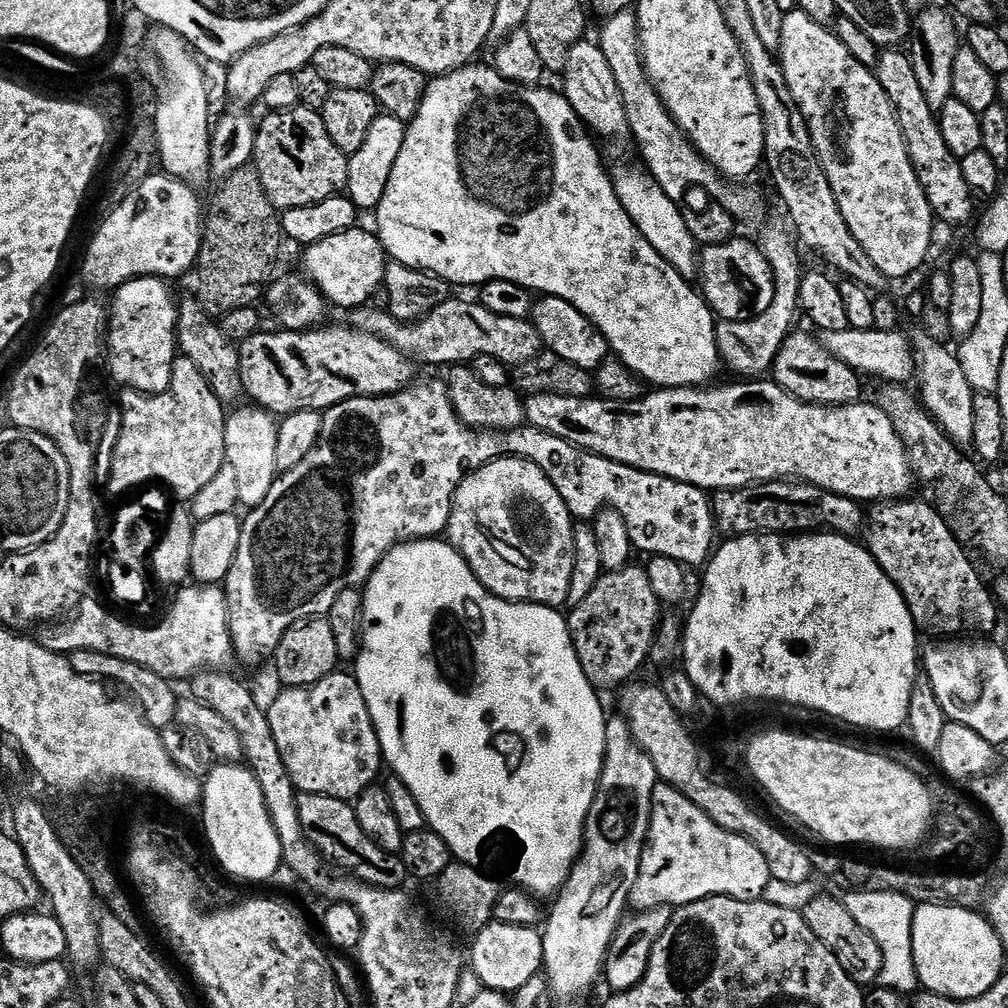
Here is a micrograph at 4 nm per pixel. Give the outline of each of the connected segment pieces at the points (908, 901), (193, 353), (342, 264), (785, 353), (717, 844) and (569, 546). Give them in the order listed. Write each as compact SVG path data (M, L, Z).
M848 890L848 893L843 893L842 899L846 910L850 910L851 916L857 920L858 926L862 926L862 930L869 932L870 938L878 942L878 950L882 950L882 970L879 983L901 994L915 993L921 987L914 966L914 950L912 949L912 923L917 905L909 896L903 896L897 892Z
M189 294L178 304L180 322L178 325L178 348L181 353L206 378L210 390L225 406L236 406L241 403L240 396L245 395L244 383L240 377L240 349L225 334L223 327L209 316L195 295Z
M357 226L348 232L339 232L309 244L303 249L307 279L320 289L320 293L333 305L351 310L369 303L375 292L381 291L386 267L386 253L379 236L363 232Z
M793 331L785 336L770 369L771 379L779 388L784 388L803 404L819 404L822 408L841 408L843 404L854 404L861 399L861 373L855 372L842 362L819 339L804 332Z
M657 783L652 799L652 817L648 840L644 843L631 903L640 908L659 904L679 906L711 896L729 896L735 900L758 900L772 879L766 858L746 838L718 826L701 808L694 806L678 790Z
M506 456L465 475L452 496L446 540L495 596L518 604L541 604L560 610L568 604L570 578L574 570L573 531L572 511L566 506L562 494L554 490L550 478L546 478L534 462L521 460L518 456Z

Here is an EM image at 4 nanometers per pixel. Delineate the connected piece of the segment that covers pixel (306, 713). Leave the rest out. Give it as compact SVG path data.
M337 670L307 688L285 687L283 691L272 705L267 705L266 711L270 730L274 730L274 742L278 742L278 750L282 754L282 762L286 762L288 777L297 789L300 792L326 794L352 802L365 790L373 787L375 780L372 779L382 769L382 753L370 710L366 706L366 698L362 698L362 690L355 675L348 673L347 676L343 670Z

